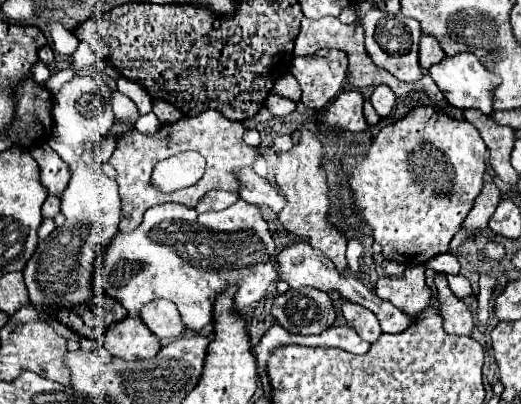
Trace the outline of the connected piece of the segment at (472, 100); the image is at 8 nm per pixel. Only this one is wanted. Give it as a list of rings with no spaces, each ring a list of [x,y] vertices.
[[[466,52],[466,54],[446,56],[442,62],[430,66],[428,74],[438,84],[438,88],[442,90],[442,94],[448,100],[450,106],[456,106],[456,108],[478,108],[484,114],[492,112],[492,88],[500,80],[496,76],[492,76],[490,72],[486,72],[486,68],[478,62],[478,58],[474,54]]]

